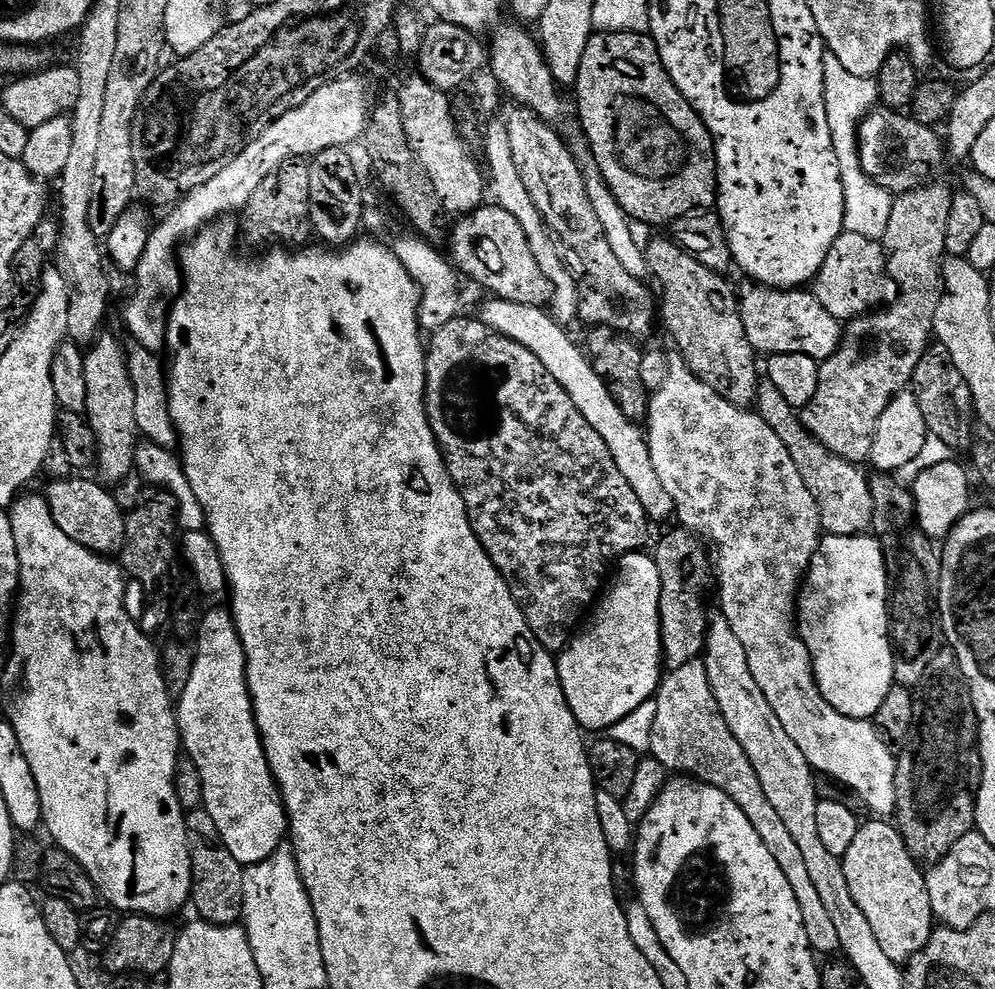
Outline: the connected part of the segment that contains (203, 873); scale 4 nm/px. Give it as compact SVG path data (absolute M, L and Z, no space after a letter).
M205 808L191 809L184 821L192 867L191 907L196 907L200 915L197 917L203 923L235 925L244 914L244 868L238 858L226 850L226 842L222 842L222 834L218 834L218 825Z

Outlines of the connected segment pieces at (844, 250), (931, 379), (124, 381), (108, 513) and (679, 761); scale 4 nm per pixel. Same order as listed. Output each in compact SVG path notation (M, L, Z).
M846 231L840 233L834 246L830 246L826 262L822 262L820 273L814 281L814 294L818 302L822 302L822 306L841 322L851 322L879 309L885 303L884 291L887 288L890 288L890 277L883 243L871 236Z
M933 343L922 354L922 362L918 362L916 373L912 376L911 387L918 398L918 406L922 406L922 418L926 418L929 433L941 440L947 448L959 450L967 445L974 436L974 413L970 386L966 386L966 378L958 374L958 366L950 358L950 350L940 343Z
M97 335L84 357L84 369L86 370L86 406L84 412L86 413L88 425L92 427L96 435L98 472L105 476L105 478L103 477L105 481L124 480L128 475L133 475L136 467L136 450L141 443L142 437L138 430L138 422L134 418L134 386L128 373L128 358L125 345L122 340L120 344L120 340L116 336L104 335Z
M53 479L48 484L46 499L54 522L58 522L58 530L86 550L97 552L99 556L115 557L122 550L126 538L125 509L120 509L119 502L103 488L103 483L74 479Z
M697 658L671 669L661 679L654 699L656 717L652 731L651 759L660 763L669 773L687 774L703 784L722 790L722 794L738 802L738 810L750 818L750 826L758 830L758 838L766 842L770 854L774 854L774 862L782 866L782 874L786 874L786 882L790 882L794 898L798 898L798 910L802 910L806 938L813 953L839 953L838 930L834 930L834 922L806 870L802 850L798 850L790 830L786 830L782 818L778 818L774 806L770 806L770 798L766 798L766 792L758 782L758 774L754 774L754 766L750 766L750 758L746 758L746 750L742 750L742 746L738 746L738 738L730 734L730 726L726 726L726 718L722 718L722 710L718 710L714 690L710 690L710 678L706 678L703 659Z

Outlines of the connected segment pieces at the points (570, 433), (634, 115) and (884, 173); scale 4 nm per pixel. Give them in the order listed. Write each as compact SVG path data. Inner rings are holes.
M457 318L446 322L446 326L431 333L430 339L427 341L424 361L426 370L424 408L428 411L428 421L436 436L436 442L444 454L444 462L448 465L450 478L466 502L470 526L474 530L478 542L482 542L486 554L502 574L506 586L510 586L510 594L514 594L514 598L518 602L530 630L534 630L538 642L542 642L542 646L548 652L559 654L572 639L574 629L581 623L580 615L584 611L587 613L593 607L594 601L605 583L610 562L615 561L626 552L634 552L645 547L650 521L642 502L638 502L638 494L634 494L634 490L630 490L630 482L626 482L626 478L622 478L622 470L618 470L618 466L614 466L614 458L610 458L610 450L606 450L606 442L602 442L602 438L598 438L598 430L594 430L594 426L590 426L590 422L586 422L586 418L582 418L582 414L578 414L578 406L574 406L574 402L570 402L570 394L566 394L566 390L562 390L562 386L558 386L558 382L554 382L554 378L546 370L546 366L542 366L542 362L538 362L538 358L534 358L534 354L530 354L530 350L526 350L526 346L518 346L518 342L500 336L493 328L487 328L478 318L464 319Z
M596 32L586 46L586 54L582 54L582 66L578 70L578 78L574 85L576 91L576 112L580 128L584 132L584 137L588 140L590 150L598 162L598 170L610 186L614 198L622 206L622 210L633 221L641 220L644 224L664 224L671 225L673 220L695 213L697 210L708 210L716 202L716 165L718 157L716 148L708 128L702 122L702 118L694 109L691 102L684 97L674 86L674 82L666 74L662 66L660 56L656 52L656 45L652 43L651 35L643 32Z
M877 107L859 123L858 151L862 170L875 184L893 194L914 191L944 160L944 148L936 132L935 127L919 124L903 111Z

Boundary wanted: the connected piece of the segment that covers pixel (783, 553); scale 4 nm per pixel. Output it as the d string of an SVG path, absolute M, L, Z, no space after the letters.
M669 367L664 385L651 393L646 417L650 462L654 462L654 471L672 499L675 519L680 519L685 529L699 534L705 541L712 540L710 560L714 565L715 583L716 580L720 583L719 611L730 622L734 634L738 634L738 642L742 642L750 662L750 674L754 674L758 690L766 694L770 710L778 714L778 722L782 722L794 746L802 750L809 766L817 773L832 776L847 788L853 788L869 813L872 811L880 818L891 817L896 808L896 756L869 721L838 714L838 710L826 702L816 685L812 659L794 619L802 577L822 539L816 499L802 474L798 474L794 458L790 458L786 446L782 446L782 438L770 430L759 414L732 404L706 386L688 367L679 367Z

